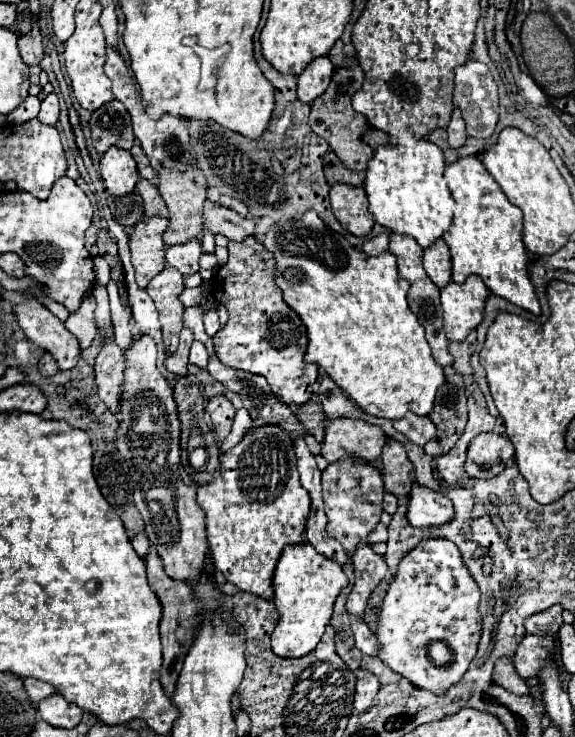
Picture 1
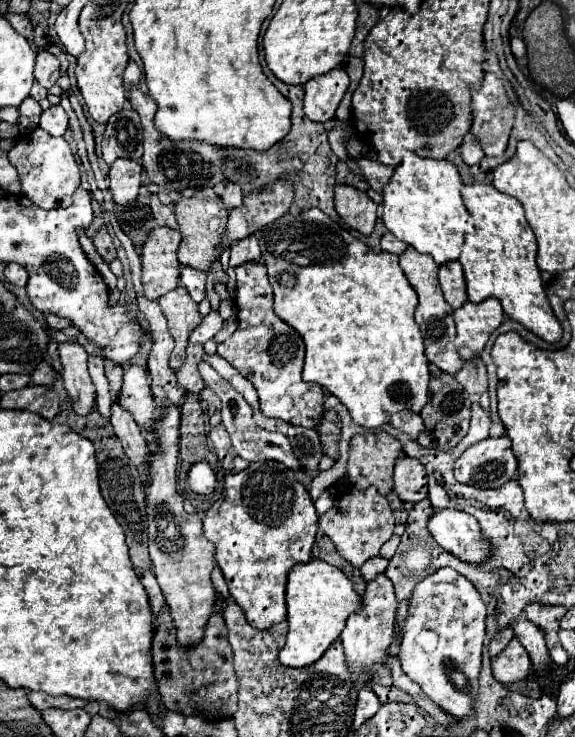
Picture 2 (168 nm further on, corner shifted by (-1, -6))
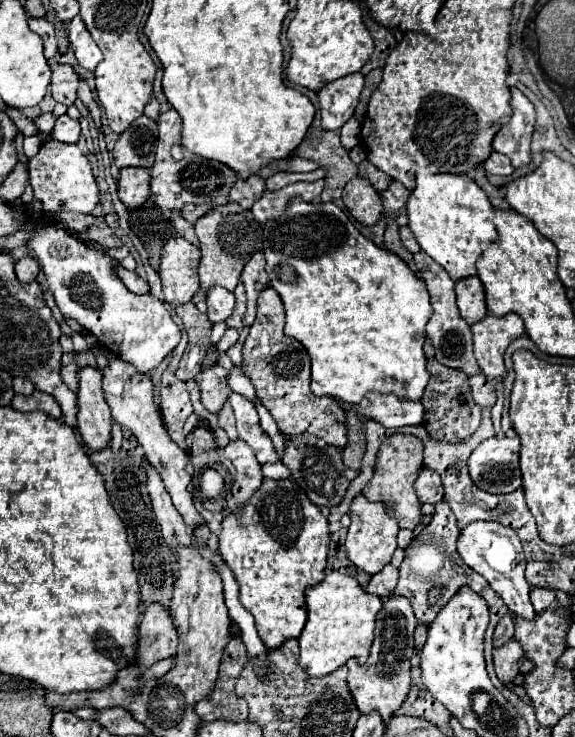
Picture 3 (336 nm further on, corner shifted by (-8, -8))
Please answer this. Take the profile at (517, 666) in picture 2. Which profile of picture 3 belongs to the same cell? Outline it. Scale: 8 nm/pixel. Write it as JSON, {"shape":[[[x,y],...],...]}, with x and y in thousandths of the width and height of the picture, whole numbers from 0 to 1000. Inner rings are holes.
{"shape":[[[885,870],[882,875],[857,881],[857,900],[861,900],[861,910],[871,927],[889,927],[899,916],[903,916],[903,902],[917,897],[913,891],[913,881],[903,870]]]}

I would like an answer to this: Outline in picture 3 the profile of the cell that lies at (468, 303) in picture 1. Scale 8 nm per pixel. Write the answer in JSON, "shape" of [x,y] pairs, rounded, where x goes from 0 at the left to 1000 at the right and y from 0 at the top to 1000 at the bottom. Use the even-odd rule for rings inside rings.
{"shape":[[[882,425],[875,430],[843,427],[837,436],[819,441],[819,449],[826,487],[837,498],[837,506],[857,514],[875,514],[875,479],[892,460],[913,452],[910,433],[903,433],[896,425]]]}

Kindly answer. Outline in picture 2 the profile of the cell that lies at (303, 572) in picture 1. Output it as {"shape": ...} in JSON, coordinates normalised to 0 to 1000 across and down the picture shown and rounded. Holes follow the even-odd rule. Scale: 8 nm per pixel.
{"shape":[[[557,758],[515,767],[501,780],[497,794],[497,821],[501,821],[501,864],[487,883],[487,900],[497,905],[536,905],[563,889],[563,883],[591,864],[602,840],[626,829],[630,810],[616,802],[612,788],[581,767]]]}

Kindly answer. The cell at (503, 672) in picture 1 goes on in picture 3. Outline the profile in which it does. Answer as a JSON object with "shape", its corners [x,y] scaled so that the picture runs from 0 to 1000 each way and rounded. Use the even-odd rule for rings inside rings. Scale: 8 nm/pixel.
{"shape":[[[878,834],[878,837],[864,845],[864,851],[861,851],[857,875],[861,875],[861,878],[871,878],[871,875],[878,875],[882,870],[889,870],[889,867],[892,867],[892,851],[896,851],[892,837],[889,837],[889,834]]]}

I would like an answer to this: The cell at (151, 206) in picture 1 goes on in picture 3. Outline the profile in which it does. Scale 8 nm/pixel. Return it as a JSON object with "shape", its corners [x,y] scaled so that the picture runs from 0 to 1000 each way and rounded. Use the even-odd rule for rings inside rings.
{"shape":[[[311,286],[297,289],[297,303],[301,303],[301,308],[304,308],[308,319],[315,319],[315,322],[318,322],[318,324],[325,324],[325,327],[332,327],[336,332],[343,332],[343,330],[346,330],[346,327],[343,327],[343,319],[339,319],[339,313],[336,313],[336,305],[332,305],[329,300],[322,300],[322,297],[315,294],[315,289],[311,289]]]}

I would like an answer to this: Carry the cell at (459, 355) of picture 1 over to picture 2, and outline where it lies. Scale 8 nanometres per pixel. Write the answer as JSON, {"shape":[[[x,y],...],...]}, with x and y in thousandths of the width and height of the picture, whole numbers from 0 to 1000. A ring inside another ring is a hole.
{"shape":[[[835,487],[831,490],[807,490],[803,503],[793,506],[793,514],[807,525],[807,531],[817,536],[838,536],[849,528],[845,495]]]}

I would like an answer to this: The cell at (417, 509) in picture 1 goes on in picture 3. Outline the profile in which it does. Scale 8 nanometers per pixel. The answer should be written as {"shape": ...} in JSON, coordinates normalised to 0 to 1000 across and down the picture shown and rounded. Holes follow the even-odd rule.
{"shape":[[[823,707],[805,715],[795,731],[795,750],[823,775],[840,780],[857,802],[878,815],[885,829],[896,837],[910,837],[917,843],[930,840],[927,821],[920,815],[923,796],[913,788],[913,756],[906,745],[906,734],[889,715],[875,715],[861,707]]]}

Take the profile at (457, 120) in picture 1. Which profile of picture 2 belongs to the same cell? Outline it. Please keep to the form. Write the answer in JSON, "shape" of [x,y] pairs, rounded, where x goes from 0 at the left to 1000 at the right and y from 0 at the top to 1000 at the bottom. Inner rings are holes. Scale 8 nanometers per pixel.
{"shape":[[[814,180],[814,186],[807,186],[807,194],[803,194],[803,199],[800,199],[800,208],[803,208],[803,216],[807,216],[814,224],[828,224],[828,221],[835,221],[838,213],[842,213],[838,199],[835,199],[831,189],[828,189],[821,180]]]}

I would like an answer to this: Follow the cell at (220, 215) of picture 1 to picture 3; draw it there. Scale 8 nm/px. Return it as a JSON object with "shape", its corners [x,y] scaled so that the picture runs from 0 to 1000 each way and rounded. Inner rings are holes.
{"shape":[[[447,341],[430,360],[419,368],[419,381],[426,387],[430,395],[430,425],[423,430],[423,441],[437,441],[443,433],[443,422],[447,422],[447,400],[450,395],[464,387],[464,370],[461,370],[461,346],[457,341]]]}

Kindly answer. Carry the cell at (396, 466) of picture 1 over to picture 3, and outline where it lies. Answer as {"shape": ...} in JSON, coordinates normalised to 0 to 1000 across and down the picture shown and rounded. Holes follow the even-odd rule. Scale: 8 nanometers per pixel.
{"shape":[[[736,634],[722,650],[722,669],[732,682],[750,682],[750,685],[763,682],[770,677],[770,658],[763,642]]]}

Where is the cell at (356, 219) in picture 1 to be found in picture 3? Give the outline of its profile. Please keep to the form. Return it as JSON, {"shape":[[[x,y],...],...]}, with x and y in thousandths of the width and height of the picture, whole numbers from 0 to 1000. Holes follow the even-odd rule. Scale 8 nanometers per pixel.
{"shape":[[[617,240],[597,256],[597,275],[628,305],[652,305],[666,281],[659,262],[638,243]]]}

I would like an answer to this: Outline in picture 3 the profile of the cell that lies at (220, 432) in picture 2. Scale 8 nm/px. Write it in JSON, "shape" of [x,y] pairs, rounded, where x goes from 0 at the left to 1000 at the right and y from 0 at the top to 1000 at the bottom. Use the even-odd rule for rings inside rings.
{"shape":[[[423,596],[398,598],[398,604],[388,609],[388,615],[409,634],[409,653],[405,653],[405,664],[402,664],[405,677],[395,682],[398,691],[405,691],[405,688],[433,680],[437,669],[443,669],[443,664],[450,664],[457,645],[454,645],[450,626],[443,626],[437,607]]]}

